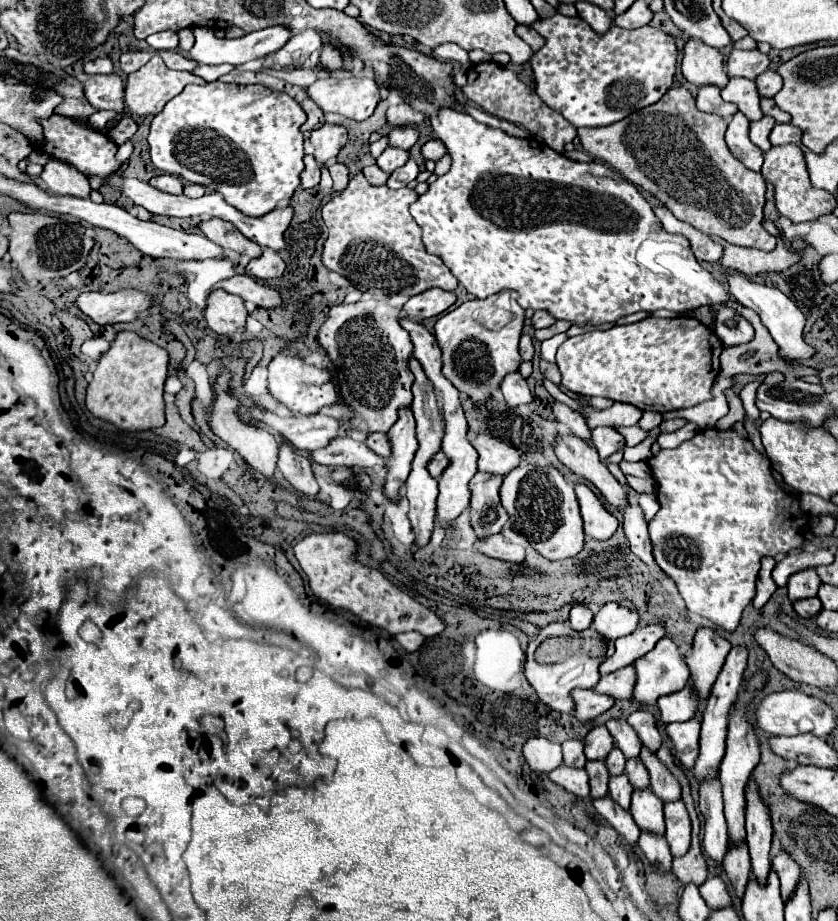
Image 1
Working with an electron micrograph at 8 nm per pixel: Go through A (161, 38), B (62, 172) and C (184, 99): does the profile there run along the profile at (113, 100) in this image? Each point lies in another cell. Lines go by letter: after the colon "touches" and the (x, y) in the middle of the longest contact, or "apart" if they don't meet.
A: apart
B: apart
C: apart

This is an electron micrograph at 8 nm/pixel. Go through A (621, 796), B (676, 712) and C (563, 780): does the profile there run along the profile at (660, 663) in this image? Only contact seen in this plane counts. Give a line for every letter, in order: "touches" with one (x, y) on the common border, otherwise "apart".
A: apart
B: touches (669, 693)
C: apart

